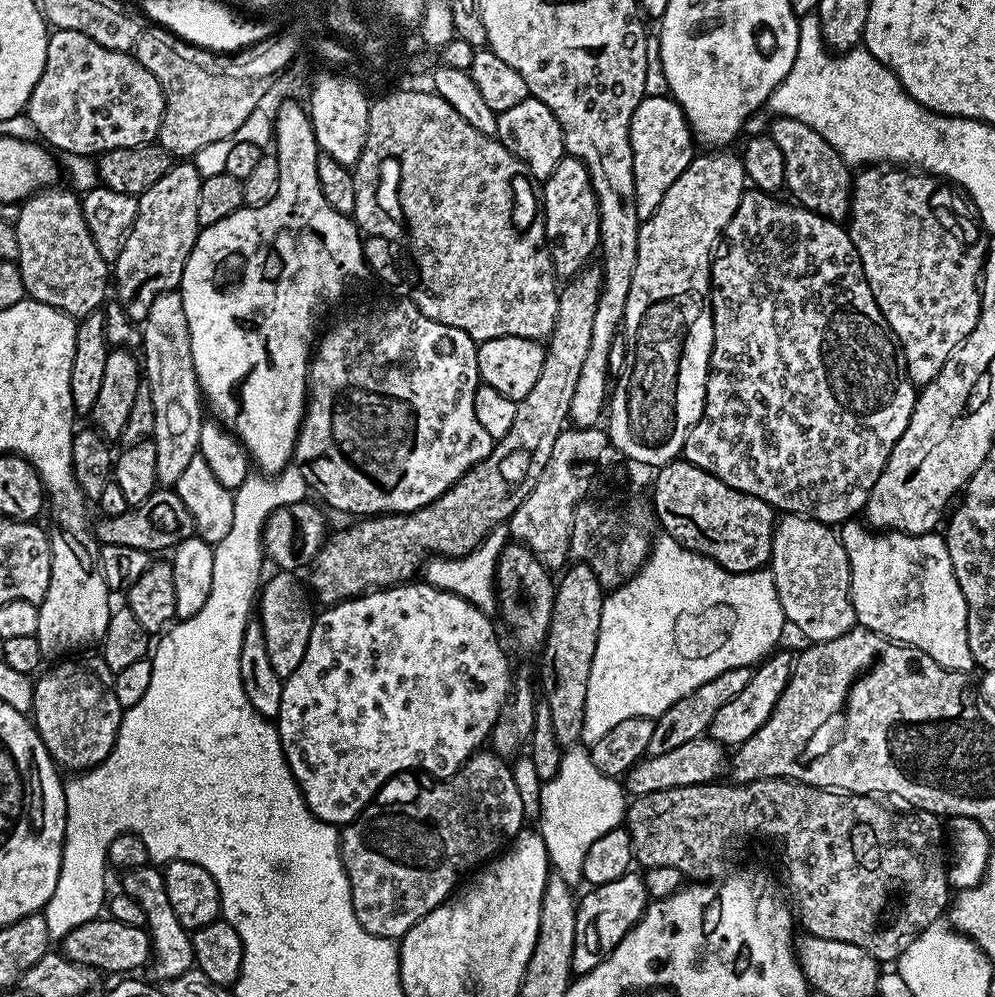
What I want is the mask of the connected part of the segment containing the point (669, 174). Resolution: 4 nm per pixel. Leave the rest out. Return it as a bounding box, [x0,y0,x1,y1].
[630,95,694,221]

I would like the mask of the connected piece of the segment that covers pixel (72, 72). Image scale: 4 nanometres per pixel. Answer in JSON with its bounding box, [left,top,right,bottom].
[26,28,163,158]

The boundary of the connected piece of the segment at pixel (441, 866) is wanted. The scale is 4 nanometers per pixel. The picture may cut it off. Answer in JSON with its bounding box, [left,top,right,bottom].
[340,750,526,940]

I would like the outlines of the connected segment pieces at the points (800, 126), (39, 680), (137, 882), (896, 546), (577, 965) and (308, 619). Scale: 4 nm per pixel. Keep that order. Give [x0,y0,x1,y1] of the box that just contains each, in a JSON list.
[[770,116,853,222],[30,655,124,774],[121,865,195,981],[838,520,976,673],[572,870,650,976],[258,570,314,679]]

